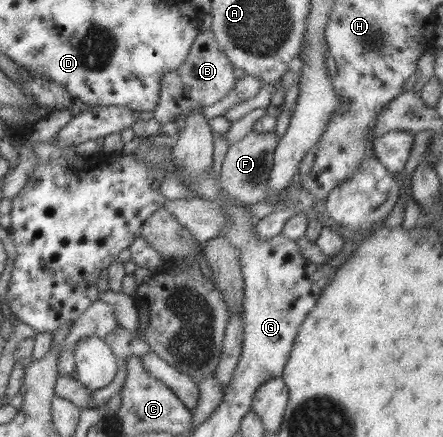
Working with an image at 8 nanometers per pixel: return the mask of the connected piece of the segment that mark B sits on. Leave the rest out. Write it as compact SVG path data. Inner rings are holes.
M207 29L195 37L185 62L179 68L161 77L158 100L152 109L152 118L158 124L165 124L174 122L177 117L186 115L196 107L207 107L219 101L233 88L235 80L232 66L225 55L219 51L210 29Z

